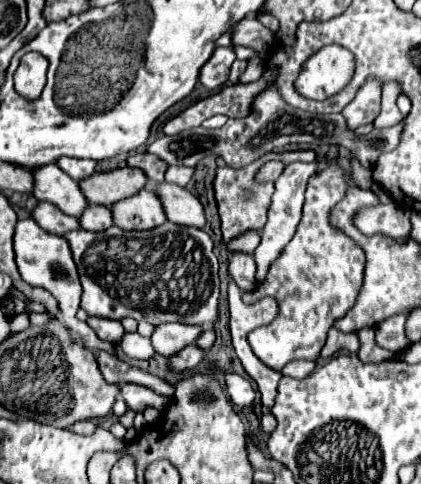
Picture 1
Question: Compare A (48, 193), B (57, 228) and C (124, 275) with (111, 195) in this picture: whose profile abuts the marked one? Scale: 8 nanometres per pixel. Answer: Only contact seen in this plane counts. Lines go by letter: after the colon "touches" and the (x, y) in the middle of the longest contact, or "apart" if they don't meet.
A: touches (83, 192)
B: apart
C: apart

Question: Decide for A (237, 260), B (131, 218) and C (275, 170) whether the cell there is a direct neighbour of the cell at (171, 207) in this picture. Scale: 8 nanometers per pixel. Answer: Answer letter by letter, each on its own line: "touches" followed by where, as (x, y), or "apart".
A: apart
B: touches (161, 202)
C: apart

